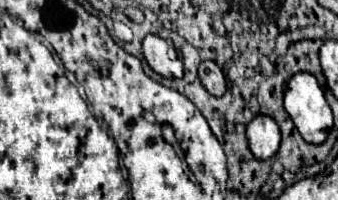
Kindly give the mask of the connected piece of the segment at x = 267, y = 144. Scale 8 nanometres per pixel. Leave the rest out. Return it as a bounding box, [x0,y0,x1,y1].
[247,116,281,160]

